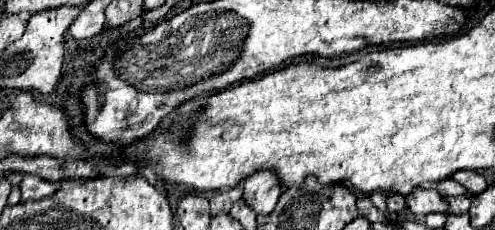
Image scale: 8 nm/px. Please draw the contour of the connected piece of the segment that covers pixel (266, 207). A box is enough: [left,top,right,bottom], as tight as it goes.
[244,170,282,214]

